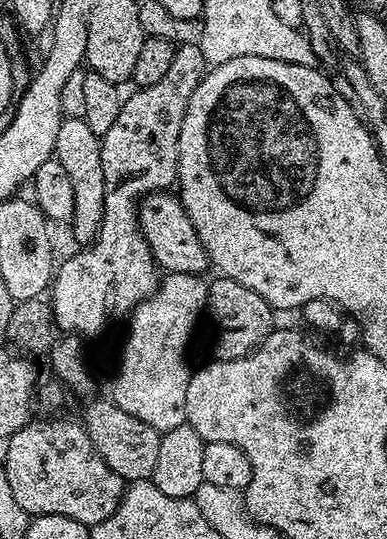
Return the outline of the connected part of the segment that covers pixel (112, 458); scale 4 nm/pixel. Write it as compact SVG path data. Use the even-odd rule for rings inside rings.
M109 398L90 402L84 411L82 424L100 457L122 480L131 483L153 478L162 439L161 432L154 426L132 417Z

